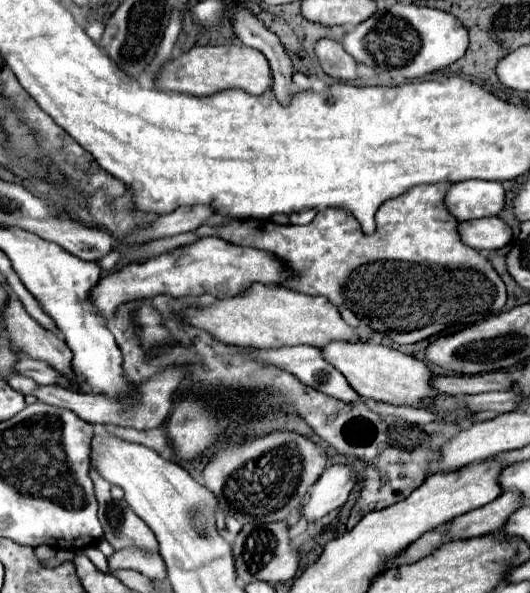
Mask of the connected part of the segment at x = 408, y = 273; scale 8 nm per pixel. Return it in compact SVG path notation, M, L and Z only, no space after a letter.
M451 183L419 185L409 189L409 193L385 201L377 211L377 231L373 235L363 235L359 223L345 209L327 207L321 209L309 225L277 225L273 221L259 219L239 219L219 227L219 237L255 249L269 251L289 263L297 273L295 279L283 283L305 295L323 295L333 305L347 305L359 319L365 319L377 331L383 331L391 341L417 343L431 335L437 335L449 327L473 325L479 319L495 315L505 305L505 283L493 269L487 257L473 247L465 247L457 235L457 219L445 211L445 191Z

